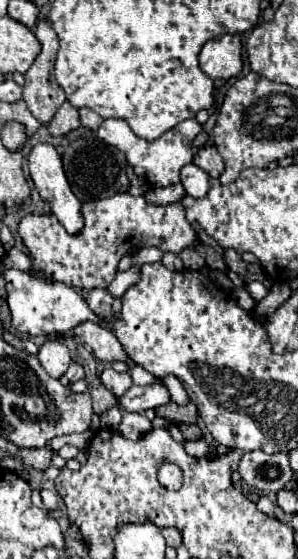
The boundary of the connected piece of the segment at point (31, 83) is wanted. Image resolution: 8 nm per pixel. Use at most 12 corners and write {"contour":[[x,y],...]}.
{"contour":[[37,22],[41,54],[25,72],[23,100],[49,124],[65,102],[53,68],[59,40],[51,22]]}

